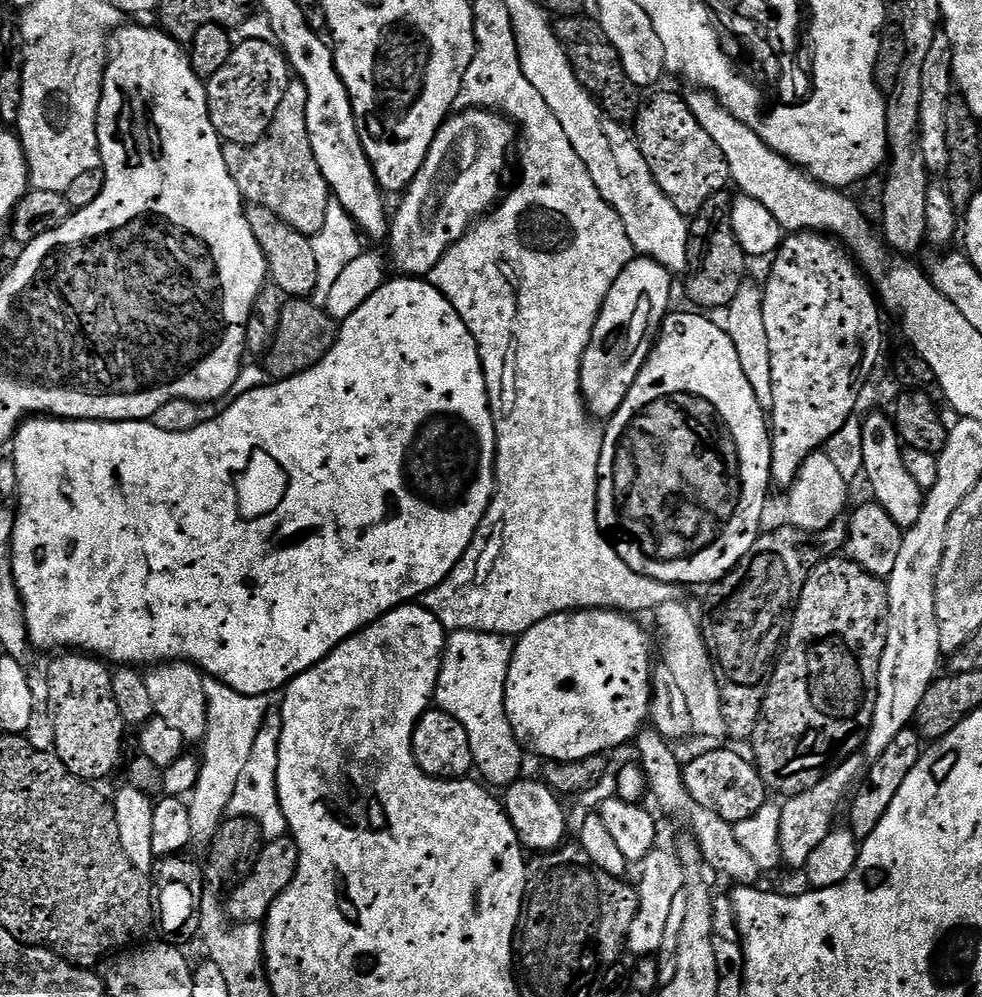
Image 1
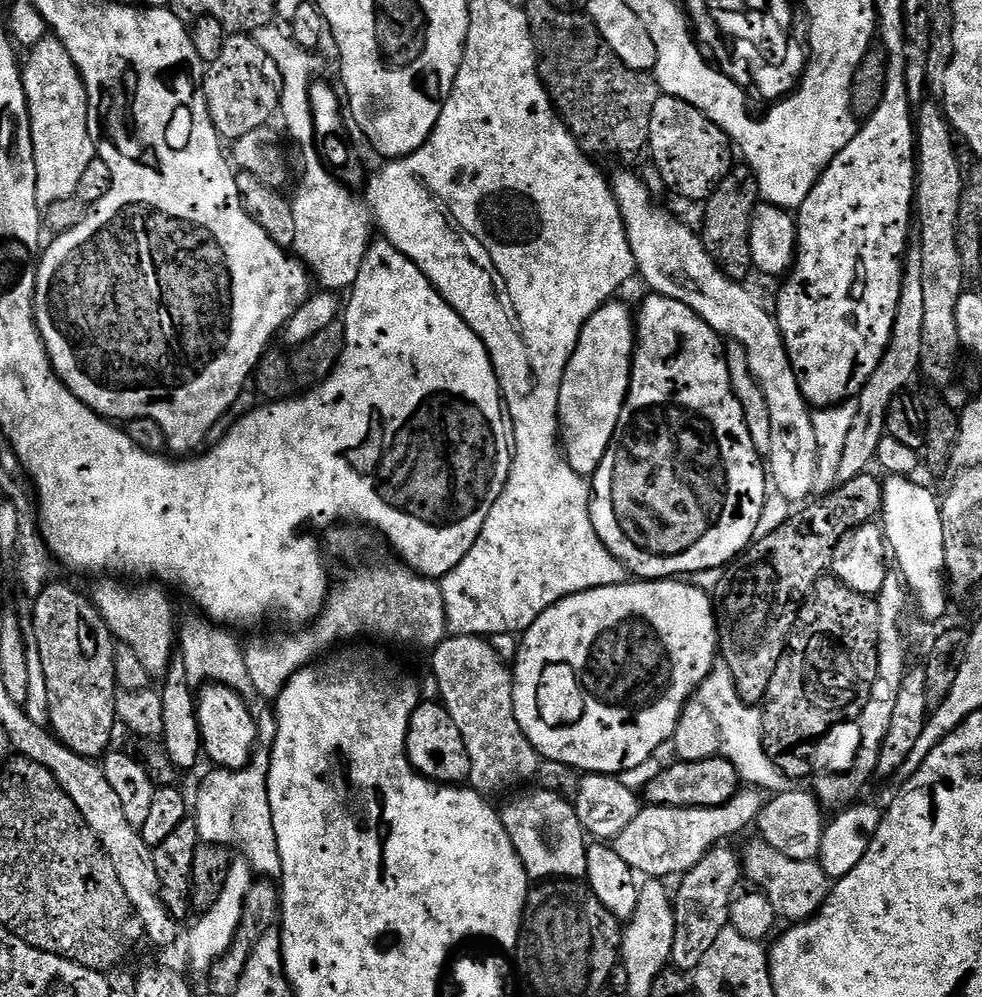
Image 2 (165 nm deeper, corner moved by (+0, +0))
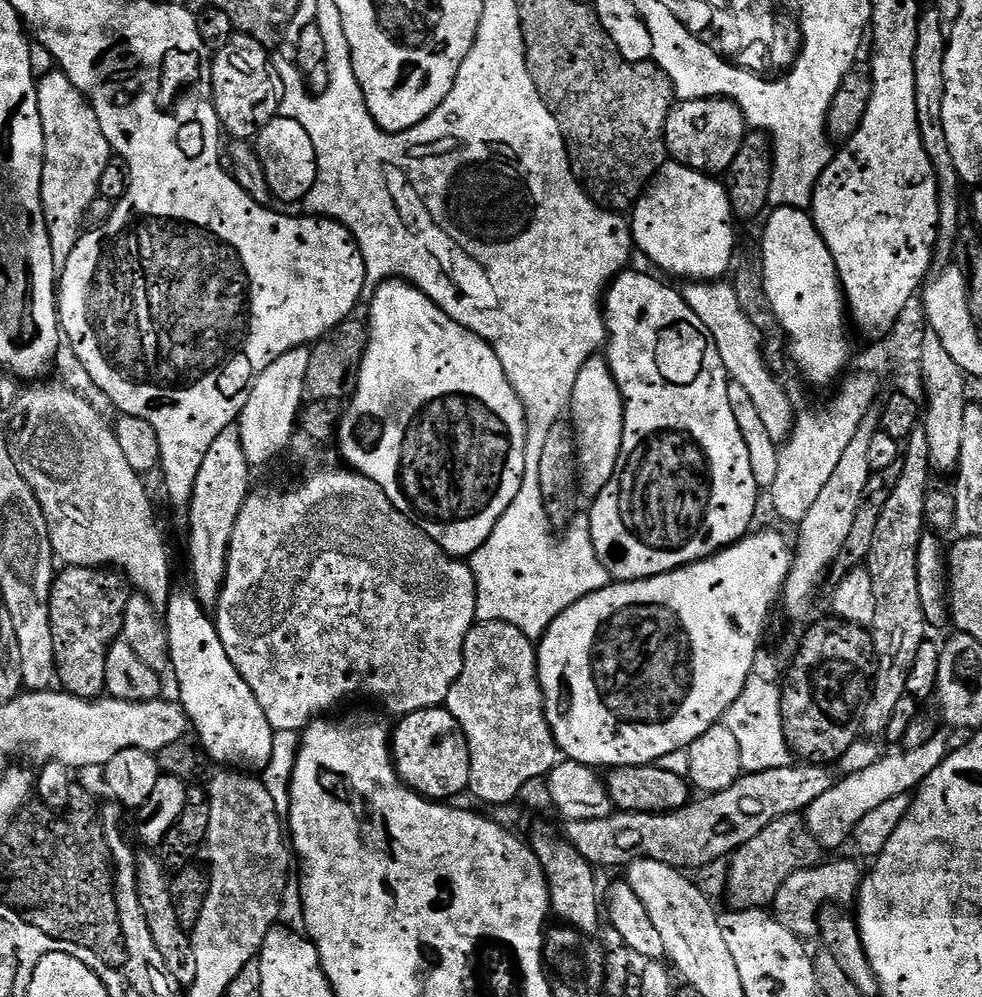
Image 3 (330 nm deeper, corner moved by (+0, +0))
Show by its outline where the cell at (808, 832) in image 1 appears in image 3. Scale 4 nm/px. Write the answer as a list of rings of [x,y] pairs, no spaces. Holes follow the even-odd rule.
[[[918,426],[908,437],[902,452],[902,474],[898,478],[898,486],[886,498],[886,510],[882,510],[882,518],[878,518],[878,531],[874,534],[874,546],[870,546],[870,554],[866,567],[874,582],[874,622],[870,629],[872,645],[876,648],[876,677],[872,680],[872,697],[864,711],[863,731],[872,736],[884,736],[890,722],[894,718],[894,710],[898,710],[898,702],[906,694],[906,678],[910,678],[910,669],[914,666],[914,658],[918,655],[918,646],[926,639],[926,625],[922,610],[922,597],[918,594],[918,546],[926,534],[924,507],[926,494],[930,487],[928,479],[934,476],[930,462],[930,446],[926,443],[923,427]]]

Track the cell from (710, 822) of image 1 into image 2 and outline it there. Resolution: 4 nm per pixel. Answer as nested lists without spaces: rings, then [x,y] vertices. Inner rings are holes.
[[[763,839],[756,841],[742,852],[742,872],[749,885],[763,892],[764,897],[774,906],[777,917],[781,921],[799,922],[816,915],[832,892],[833,881],[828,879],[826,870],[816,860],[799,860],[786,858],[786,854],[778,854],[774,846],[765,844]]]

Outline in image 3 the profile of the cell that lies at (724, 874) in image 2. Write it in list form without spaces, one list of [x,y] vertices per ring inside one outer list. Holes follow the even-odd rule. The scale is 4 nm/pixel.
[[[797,813],[775,819],[761,834],[755,835],[732,853],[728,864],[728,896],[737,909],[767,909],[775,905],[778,890],[795,872],[815,868],[822,860],[822,849],[805,819]]]

